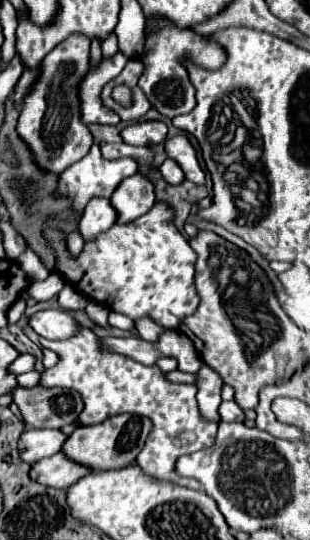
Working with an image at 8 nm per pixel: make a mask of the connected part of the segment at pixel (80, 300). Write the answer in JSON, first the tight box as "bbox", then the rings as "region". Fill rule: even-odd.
{"bbox":[57,287,89,311],"region":[[[65,287],[59,295],[57,295],[57,301],[59,301],[59,305],[63,307],[63,309],[67,309],[67,311],[77,311],[77,309],[85,309],[87,307],[87,303],[89,303],[89,299],[81,293],[81,291],[77,291],[75,287]]]}

